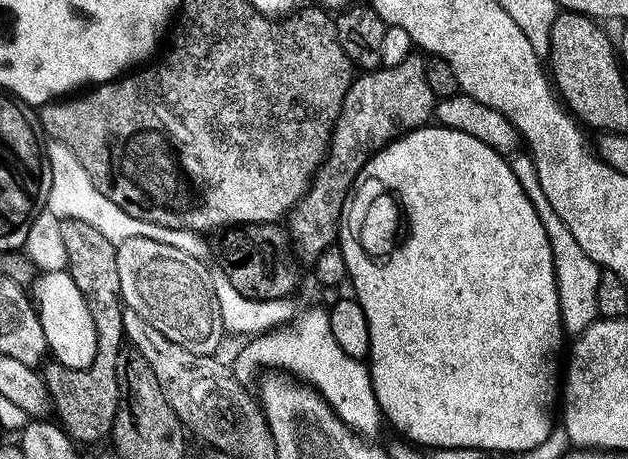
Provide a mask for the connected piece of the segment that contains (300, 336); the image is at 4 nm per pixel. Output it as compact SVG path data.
M308 309L292 318L286 325L280 326L267 333L253 336L252 341L236 357L234 372L240 382L247 382L252 369L258 365L269 365L272 371L289 369L293 378L307 383L324 398L354 433L372 439L382 426L382 414L372 386L372 375L369 366L364 361L350 359L342 347L338 347L334 335L330 332L328 309Z

